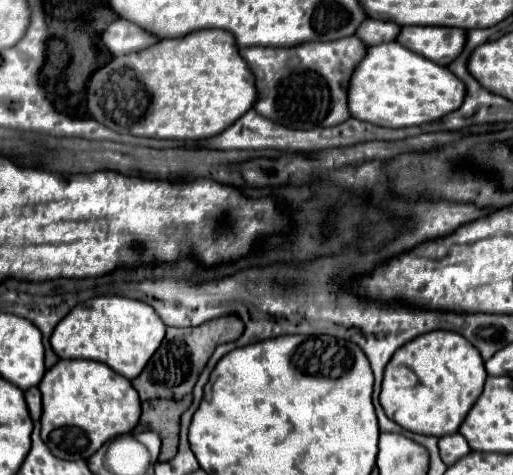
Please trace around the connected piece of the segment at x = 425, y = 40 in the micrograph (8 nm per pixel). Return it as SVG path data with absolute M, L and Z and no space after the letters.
M403 26L397 42L435 64L447 66L465 44L465 30L461 28L421 28L421 26Z

